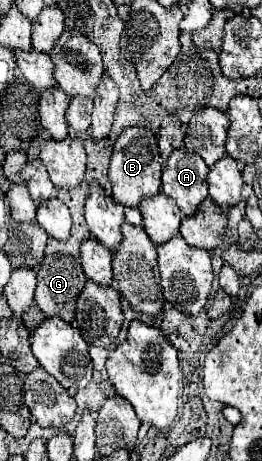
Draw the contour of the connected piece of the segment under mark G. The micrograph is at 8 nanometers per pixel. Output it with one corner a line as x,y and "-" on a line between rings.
41,262
41,270
37,274
35,302
45,312
47,318
57,316
71,324
75,320
75,302
85,282
87,282
87,276
79,262

